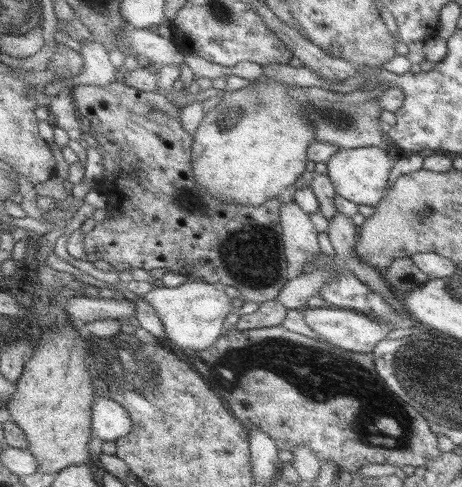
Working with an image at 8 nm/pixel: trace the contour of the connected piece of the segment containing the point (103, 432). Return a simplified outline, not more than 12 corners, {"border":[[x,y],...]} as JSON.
{"border":[[97,397],[95,437],[118,441],[133,433],[134,420],[112,397]]}

